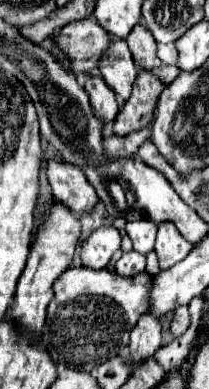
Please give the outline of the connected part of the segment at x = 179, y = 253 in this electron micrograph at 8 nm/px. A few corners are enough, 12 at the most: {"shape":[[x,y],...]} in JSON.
{"shape":[[172,222],[158,224],[156,256],[168,270],[190,254]]}

